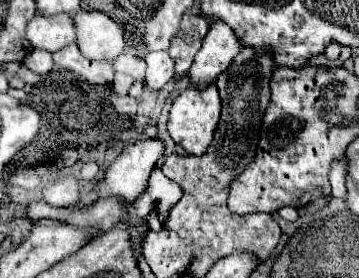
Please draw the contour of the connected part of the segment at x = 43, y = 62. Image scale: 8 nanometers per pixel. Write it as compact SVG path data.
M33 49L33 51L23 59L23 63L25 63L31 71L35 71L35 73L39 73L39 75L47 75L47 73L51 73L51 69L53 69L51 53L49 53L49 51L43 51L43 49Z

